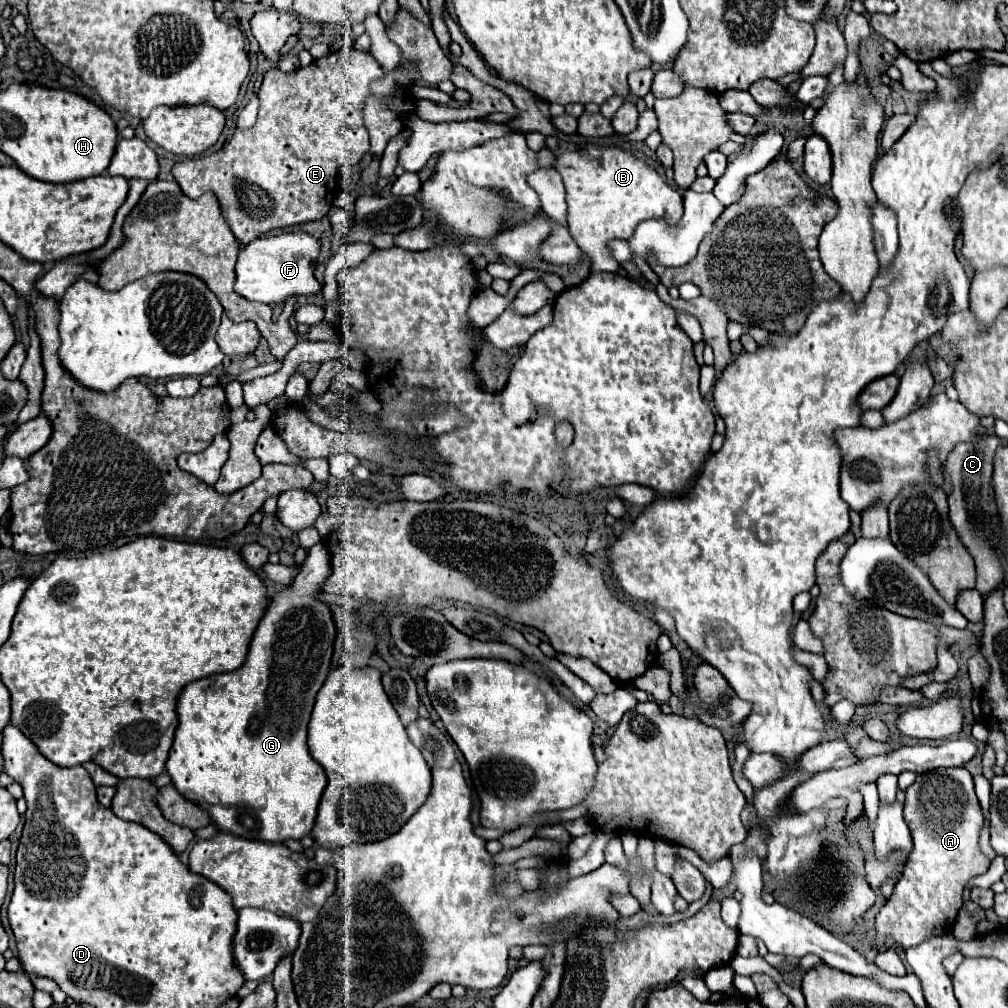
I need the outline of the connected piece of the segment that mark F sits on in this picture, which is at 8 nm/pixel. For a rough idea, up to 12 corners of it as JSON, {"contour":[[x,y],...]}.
{"contour":[[305,232],[249,242],[235,292],[263,304],[315,294],[321,242]]}

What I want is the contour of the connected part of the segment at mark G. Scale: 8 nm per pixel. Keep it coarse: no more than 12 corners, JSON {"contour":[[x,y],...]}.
{"contour":[[317,542],[241,668],[177,696],[165,764],[219,830],[313,828],[337,626]]}

